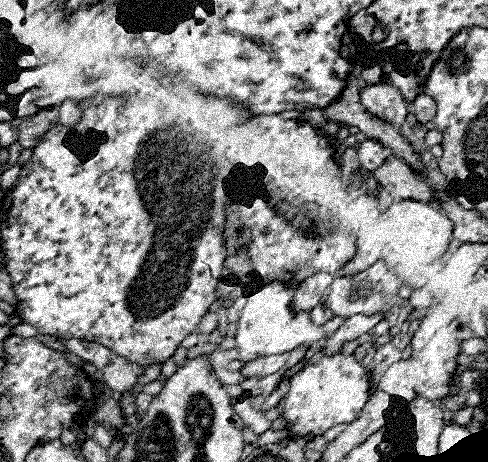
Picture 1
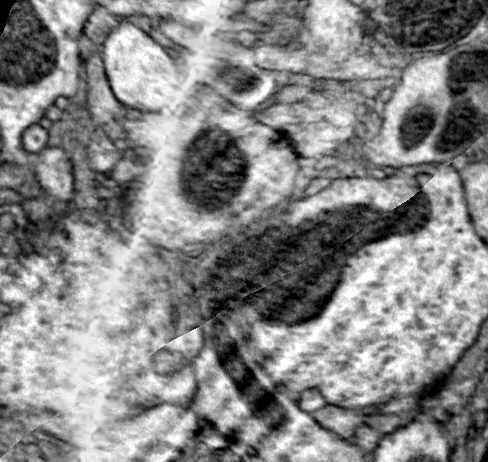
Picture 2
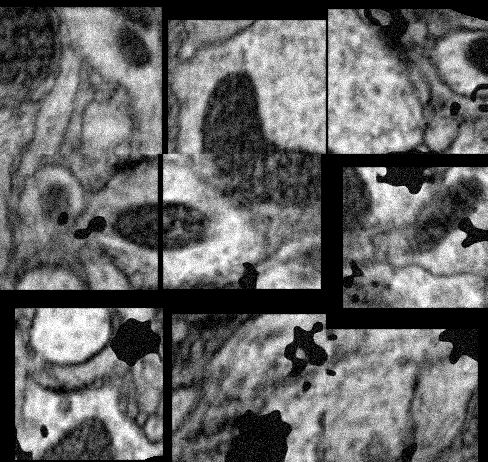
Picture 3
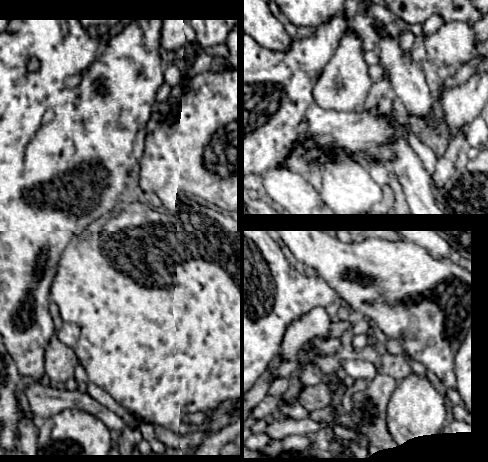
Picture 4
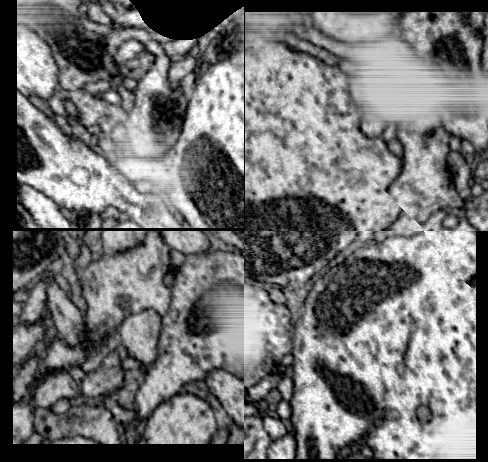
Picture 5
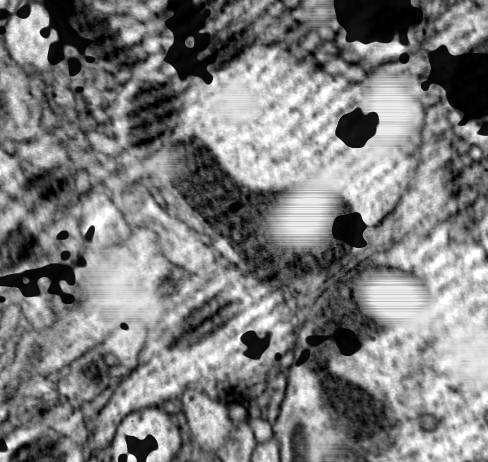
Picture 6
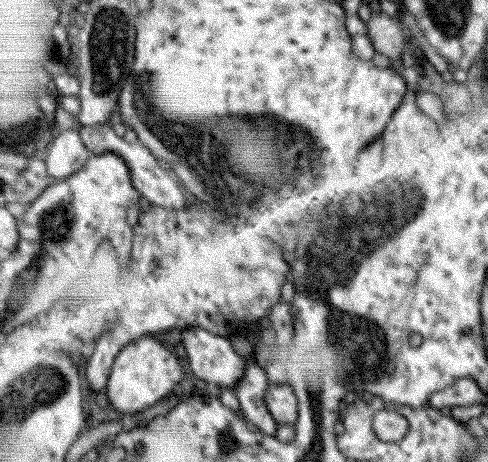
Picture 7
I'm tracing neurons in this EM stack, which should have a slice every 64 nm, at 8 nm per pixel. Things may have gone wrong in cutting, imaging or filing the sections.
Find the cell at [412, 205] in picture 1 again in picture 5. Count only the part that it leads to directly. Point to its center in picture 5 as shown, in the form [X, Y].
[179, 431]

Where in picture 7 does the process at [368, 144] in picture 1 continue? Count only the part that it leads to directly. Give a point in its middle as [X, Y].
[250, 394]

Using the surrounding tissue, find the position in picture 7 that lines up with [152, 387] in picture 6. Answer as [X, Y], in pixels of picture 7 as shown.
[143, 314]

